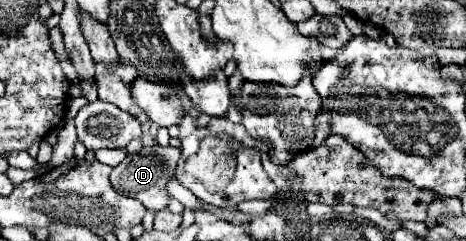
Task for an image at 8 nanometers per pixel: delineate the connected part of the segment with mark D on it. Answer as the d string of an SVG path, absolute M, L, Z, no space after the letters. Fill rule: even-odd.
M147 145L141 151L127 155L113 171L111 171L111 185L117 193L123 197L133 197L139 199L147 209L151 211L161 211L167 207L169 193L165 189L165 181L173 177L175 165L179 159L179 149L177 147L161 147L161 145Z

